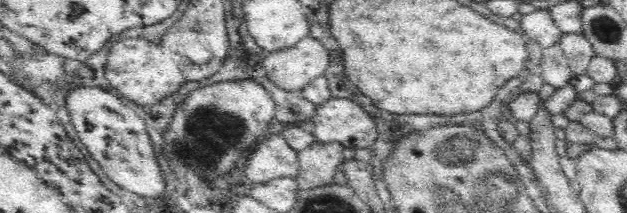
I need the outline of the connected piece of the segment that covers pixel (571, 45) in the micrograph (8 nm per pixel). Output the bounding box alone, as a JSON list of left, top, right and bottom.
[559,33,594,75]

